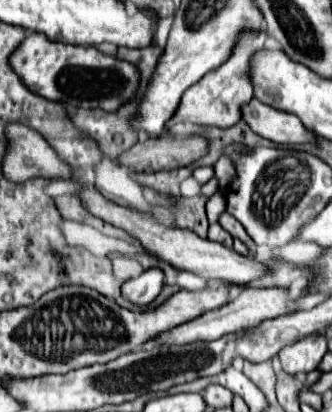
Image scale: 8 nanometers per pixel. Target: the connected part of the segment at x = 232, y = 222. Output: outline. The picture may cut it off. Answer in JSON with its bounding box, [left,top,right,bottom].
[218,211,254,249]

